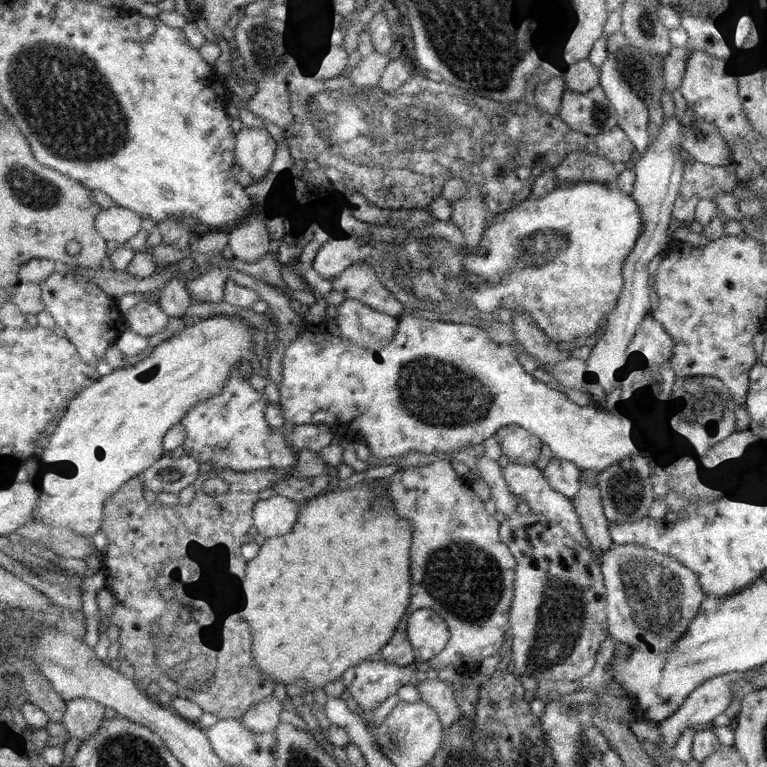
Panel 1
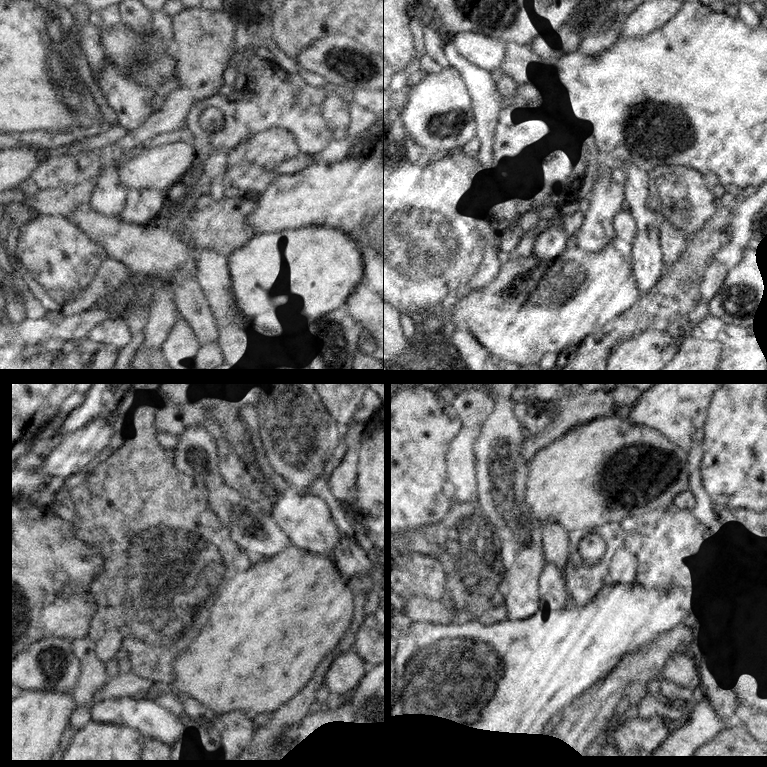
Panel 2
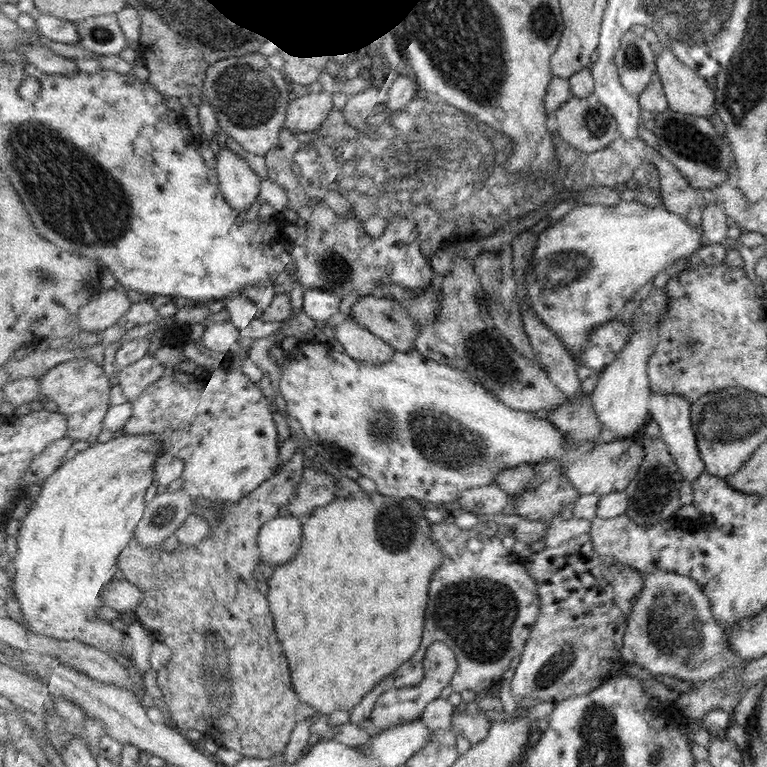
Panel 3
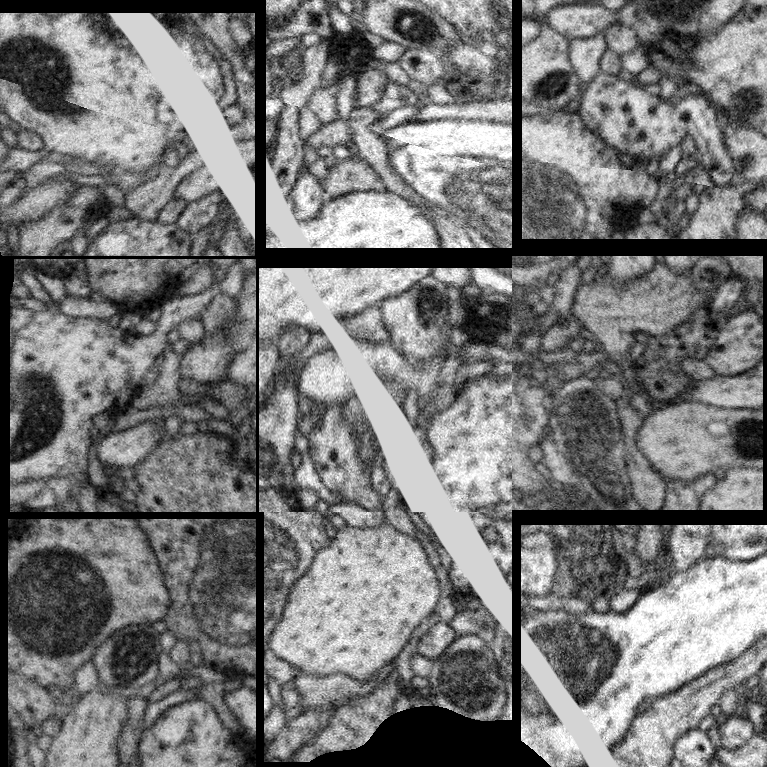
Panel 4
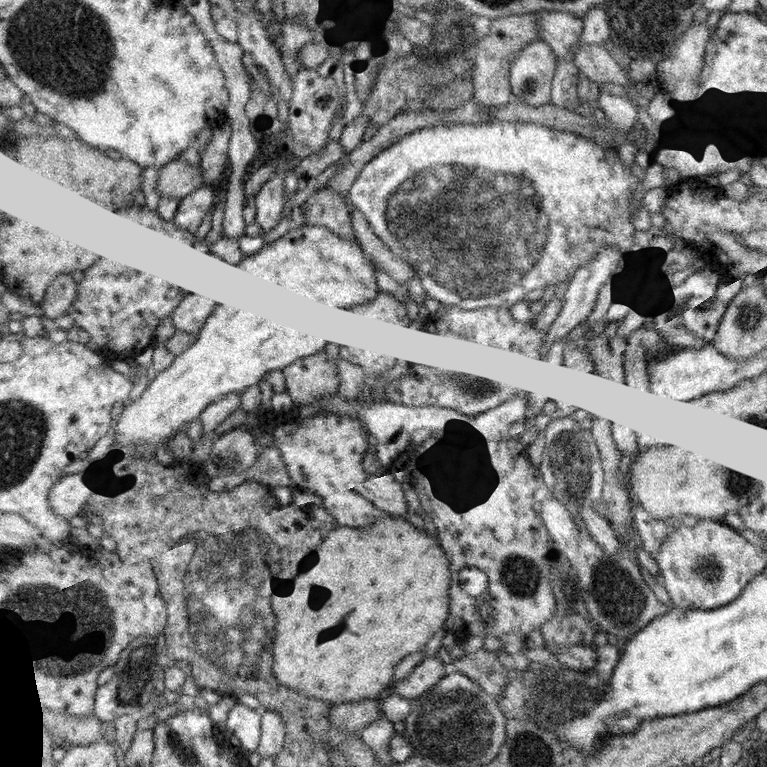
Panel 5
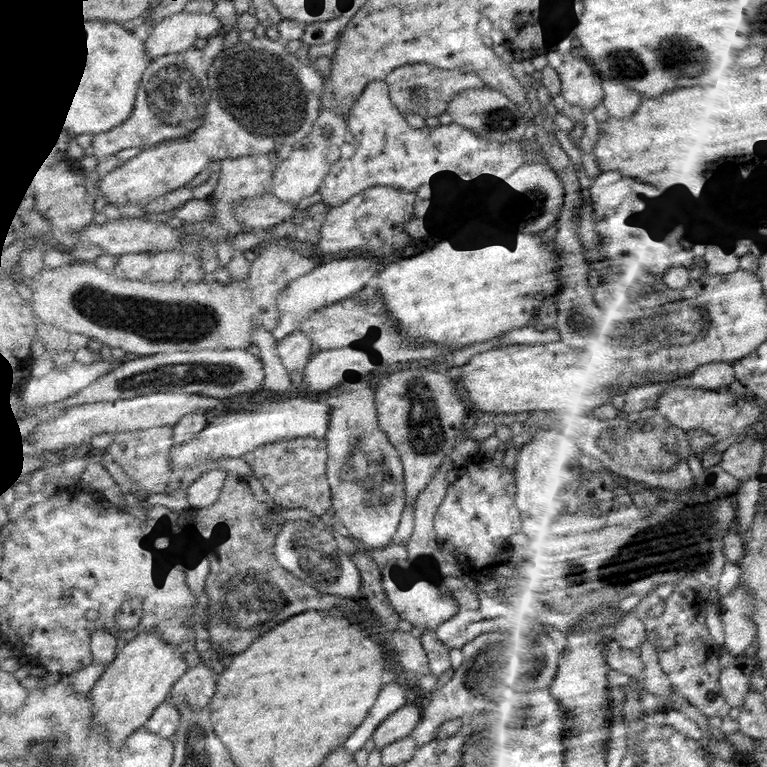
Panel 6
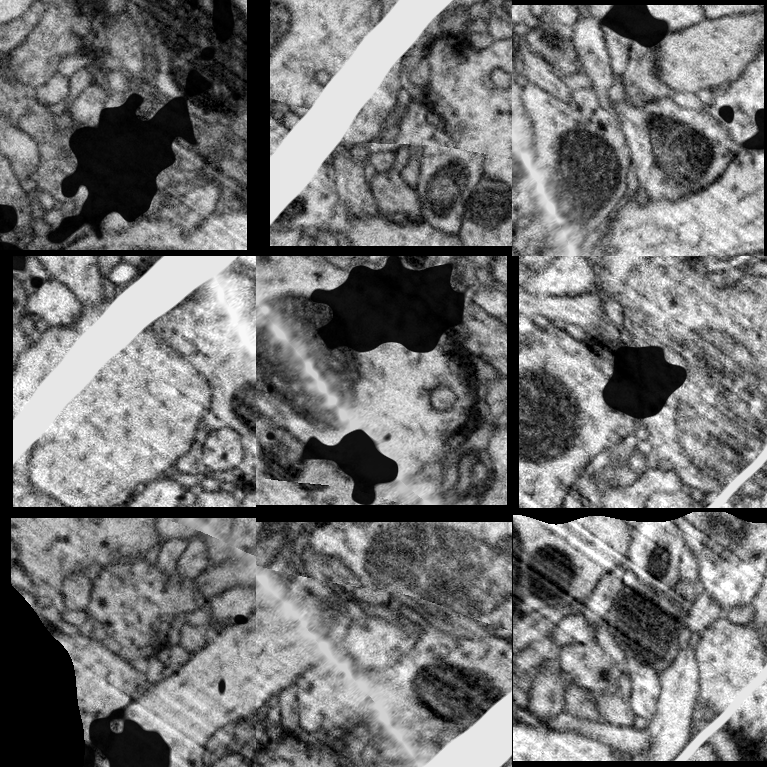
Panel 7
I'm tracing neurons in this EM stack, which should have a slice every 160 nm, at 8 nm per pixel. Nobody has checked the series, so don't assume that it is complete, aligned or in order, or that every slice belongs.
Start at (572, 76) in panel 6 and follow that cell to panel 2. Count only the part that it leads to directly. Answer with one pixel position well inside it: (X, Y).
(487, 52)

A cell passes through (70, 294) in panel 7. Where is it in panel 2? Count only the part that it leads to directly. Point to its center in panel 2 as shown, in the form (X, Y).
(309, 523)

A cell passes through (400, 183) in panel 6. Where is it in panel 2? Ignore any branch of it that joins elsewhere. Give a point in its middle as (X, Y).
(273, 98)

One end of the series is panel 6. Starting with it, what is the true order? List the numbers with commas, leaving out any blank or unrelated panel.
6, 2, 4, 5, 7, 1, 3

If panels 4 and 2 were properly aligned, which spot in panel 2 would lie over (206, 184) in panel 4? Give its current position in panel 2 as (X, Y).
(141, 184)

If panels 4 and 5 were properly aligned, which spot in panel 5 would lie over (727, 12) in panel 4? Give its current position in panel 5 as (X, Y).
(697, 36)

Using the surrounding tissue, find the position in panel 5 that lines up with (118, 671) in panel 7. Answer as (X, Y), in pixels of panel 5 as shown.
(103, 371)

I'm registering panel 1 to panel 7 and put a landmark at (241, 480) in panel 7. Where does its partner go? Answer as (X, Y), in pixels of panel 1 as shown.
(443, 662)

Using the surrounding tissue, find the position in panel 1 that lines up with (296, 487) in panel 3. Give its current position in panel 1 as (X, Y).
(288, 468)

